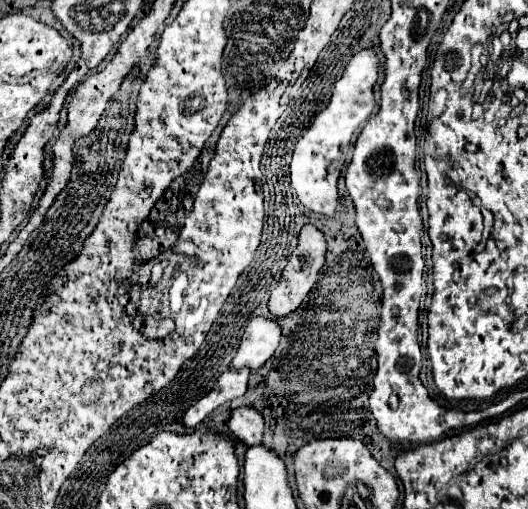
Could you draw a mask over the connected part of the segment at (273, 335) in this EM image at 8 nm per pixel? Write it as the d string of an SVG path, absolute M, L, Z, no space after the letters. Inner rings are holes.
M256 317L248 323L242 343L238 347L236 357L230 363L230 369L248 367L252 373L260 371L266 361L274 355L280 343L280 325L274 319Z

